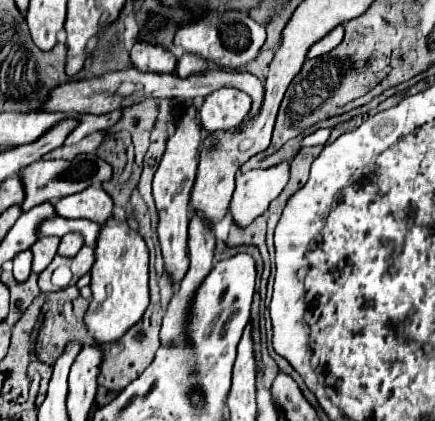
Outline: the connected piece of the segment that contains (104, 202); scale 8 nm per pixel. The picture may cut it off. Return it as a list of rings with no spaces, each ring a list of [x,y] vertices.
[[[89,187],[81,193],[63,197],[53,205],[57,215],[67,219],[91,219],[103,225],[109,217],[113,217],[113,199],[97,187]]]

